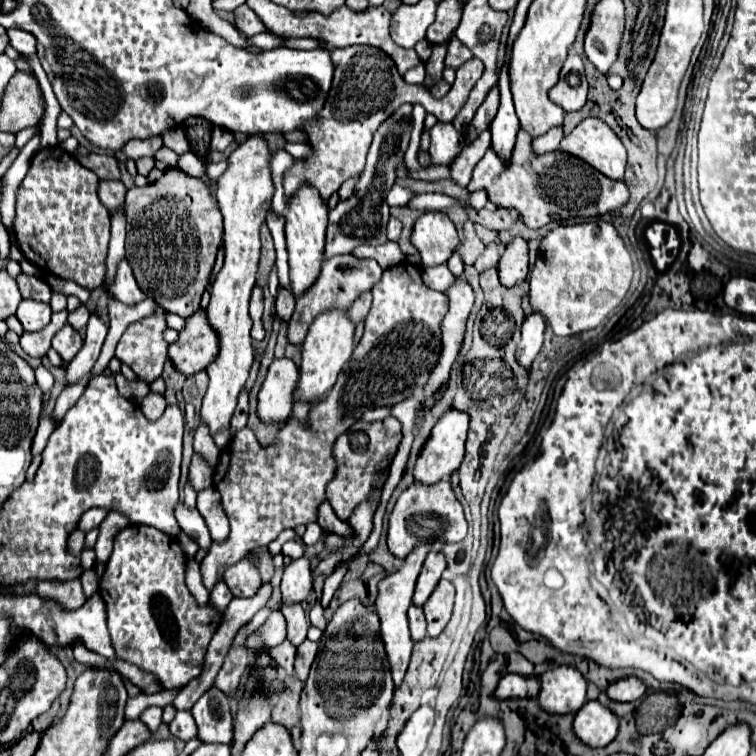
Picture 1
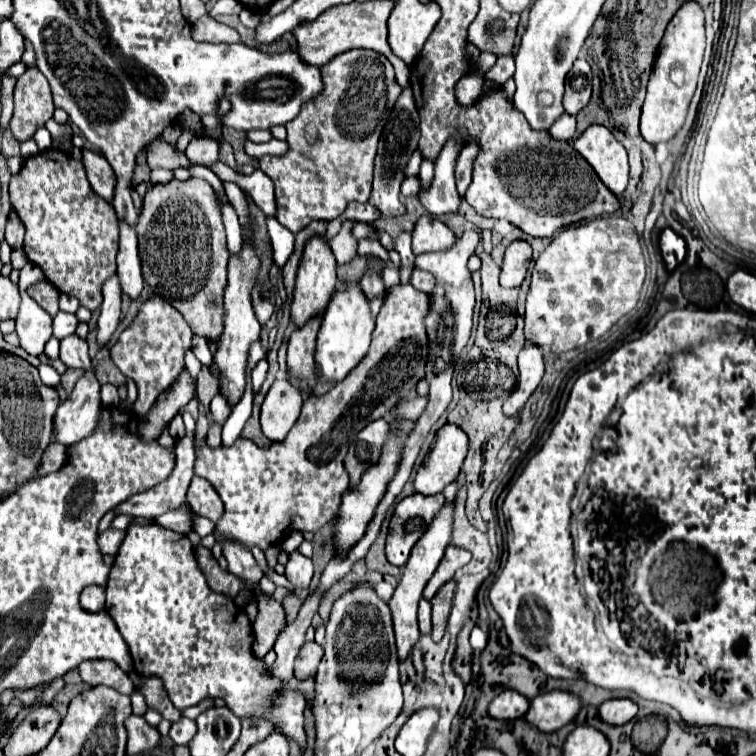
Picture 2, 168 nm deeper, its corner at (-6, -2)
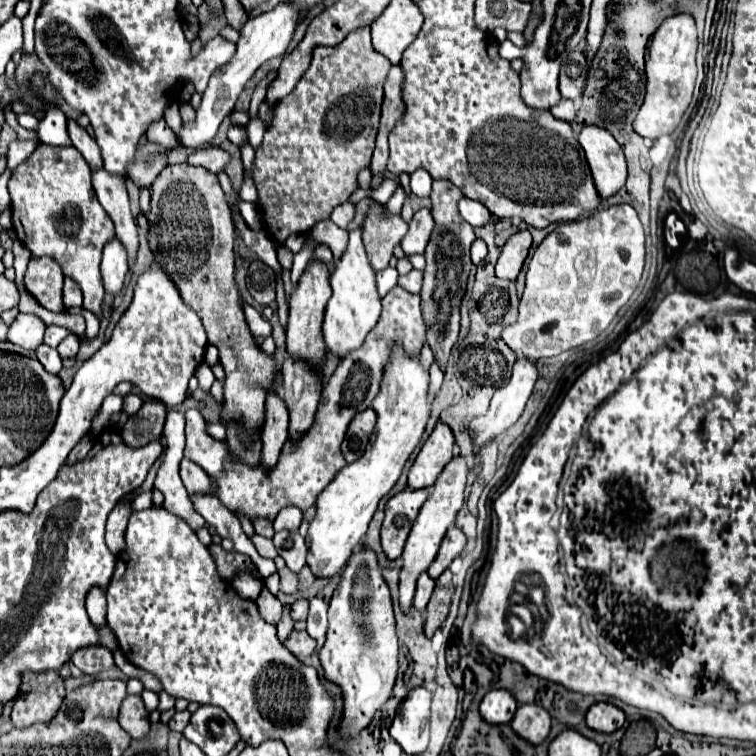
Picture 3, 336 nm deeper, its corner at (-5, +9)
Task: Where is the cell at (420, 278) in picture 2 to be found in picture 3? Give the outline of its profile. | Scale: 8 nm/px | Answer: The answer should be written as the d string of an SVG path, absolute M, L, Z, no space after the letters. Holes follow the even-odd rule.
M411 269L407 275L399 277L399 285L403 289L409 289L411 293L419 293L421 291L421 277L423 277L423 271Z

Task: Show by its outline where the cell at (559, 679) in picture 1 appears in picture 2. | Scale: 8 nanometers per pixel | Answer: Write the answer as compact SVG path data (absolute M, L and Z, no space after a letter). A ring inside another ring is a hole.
M552 690L536 696L530 702L524 720L540 732L556 732L568 722L572 722L578 710L580 710L578 696L562 690Z

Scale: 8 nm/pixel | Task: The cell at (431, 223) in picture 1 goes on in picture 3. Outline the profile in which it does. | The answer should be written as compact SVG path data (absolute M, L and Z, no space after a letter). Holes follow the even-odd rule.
M419 209L413 215L413 221L409 223L409 231L401 241L405 255L423 253L427 243L429 243L431 233L433 233L433 215L429 209Z

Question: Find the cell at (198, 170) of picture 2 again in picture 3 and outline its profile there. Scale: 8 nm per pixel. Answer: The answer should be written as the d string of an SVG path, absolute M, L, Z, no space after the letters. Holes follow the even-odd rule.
M233 209L232 211L236 214L233 215L235 226L240 230L240 236L245 244L258 255L261 261L269 265L275 274L281 274L283 269L277 260L273 241L263 231L252 231L244 222L240 212Z

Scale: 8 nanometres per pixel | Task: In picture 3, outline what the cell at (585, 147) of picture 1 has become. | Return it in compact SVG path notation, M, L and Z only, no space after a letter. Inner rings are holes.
M587 125L579 133L579 143L585 151L593 181L603 199L615 195L627 179L627 163L621 145L605 127Z

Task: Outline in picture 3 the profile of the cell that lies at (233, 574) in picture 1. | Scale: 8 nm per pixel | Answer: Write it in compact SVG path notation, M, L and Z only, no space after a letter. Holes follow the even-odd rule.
M191 495L191 501L195 505L195 511L203 515L207 525L215 527L215 531L221 539L231 539L233 549L237 553L247 555L257 565L263 579L267 579L271 573L277 571L273 559L263 559L257 553L253 541L243 533L237 515L233 515L229 509L225 509L225 505L221 505L221 501L215 495Z

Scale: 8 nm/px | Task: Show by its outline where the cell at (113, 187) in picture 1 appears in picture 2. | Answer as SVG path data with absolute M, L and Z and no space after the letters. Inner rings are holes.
M84 148L82 150L82 164L86 168L88 182L90 182L92 190L98 196L102 196L104 200L110 202L112 196L114 196L114 184L116 184L116 180L114 180L114 170L106 162L106 158Z

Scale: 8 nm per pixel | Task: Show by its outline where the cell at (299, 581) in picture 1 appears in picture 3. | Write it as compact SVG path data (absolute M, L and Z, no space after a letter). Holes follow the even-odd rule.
M279 531L275 533L273 543L293 573L299 573L305 567L307 545L305 539L299 535L299 531Z

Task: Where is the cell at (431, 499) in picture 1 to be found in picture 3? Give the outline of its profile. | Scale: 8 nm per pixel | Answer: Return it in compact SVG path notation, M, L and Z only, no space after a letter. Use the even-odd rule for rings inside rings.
M405 489L387 501L385 521L381 527L381 545L389 559L401 557L409 529L427 497L429 489Z

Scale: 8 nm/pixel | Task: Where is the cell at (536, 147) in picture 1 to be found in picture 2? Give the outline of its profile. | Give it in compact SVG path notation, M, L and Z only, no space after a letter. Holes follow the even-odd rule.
M562 114L552 126L550 126L550 134L556 140L570 140L576 132L576 116L570 114Z

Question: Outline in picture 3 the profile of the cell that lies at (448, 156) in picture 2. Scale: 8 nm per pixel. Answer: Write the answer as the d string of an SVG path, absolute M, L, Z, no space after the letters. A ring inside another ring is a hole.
M463 197L457 207L459 207L461 217L463 217L467 223L471 223L473 227L485 225L485 223L489 221L489 211L487 211L479 201L473 201L473 199Z

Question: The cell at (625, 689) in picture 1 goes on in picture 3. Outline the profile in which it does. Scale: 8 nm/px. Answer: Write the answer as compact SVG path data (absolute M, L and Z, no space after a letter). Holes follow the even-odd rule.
M595 703L587 711L587 725L601 733L613 733L625 723L625 713L613 703Z

